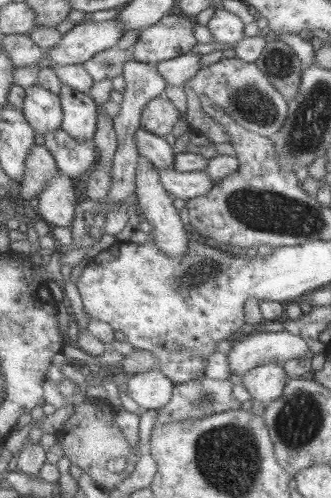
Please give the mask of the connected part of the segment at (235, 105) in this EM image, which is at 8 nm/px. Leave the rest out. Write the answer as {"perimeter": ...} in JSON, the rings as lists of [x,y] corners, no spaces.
{"perimeter":[[[222,57],[217,62],[200,68],[200,71],[185,83],[184,91],[188,99],[186,120],[193,131],[202,127],[202,121],[206,117],[204,105],[201,103],[202,96],[213,99],[214,105],[224,108],[234,121],[246,129],[268,138],[276,136],[288,117],[289,101],[275,85],[272,85],[267,73],[258,67],[257,62],[248,63],[238,57]]]}

